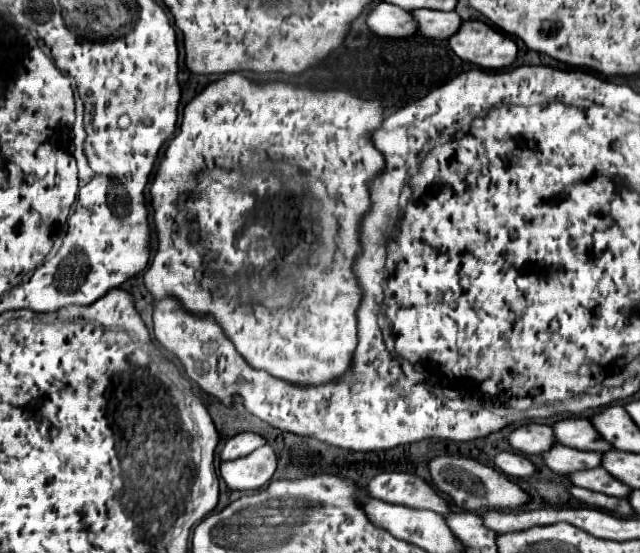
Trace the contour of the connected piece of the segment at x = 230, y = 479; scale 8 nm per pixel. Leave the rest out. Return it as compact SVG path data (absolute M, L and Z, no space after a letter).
M265 444L243 458L223 462L221 476L231 490L259 490L271 480L275 468L275 452Z

